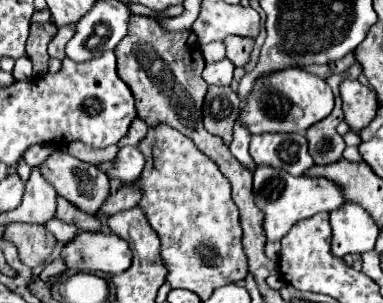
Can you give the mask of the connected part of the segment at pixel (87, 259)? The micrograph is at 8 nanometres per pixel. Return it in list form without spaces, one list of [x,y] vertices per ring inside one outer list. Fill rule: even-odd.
[[[80,232],[76,240],[62,246],[60,258],[66,264],[64,274],[90,270],[114,276],[130,266],[132,250],[126,240],[112,232]]]

